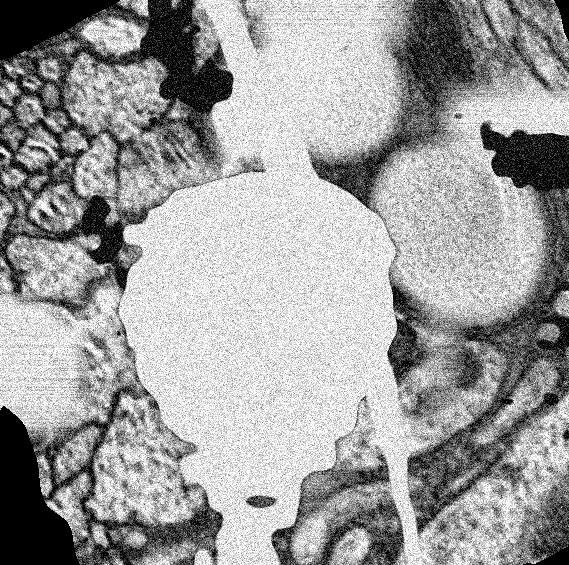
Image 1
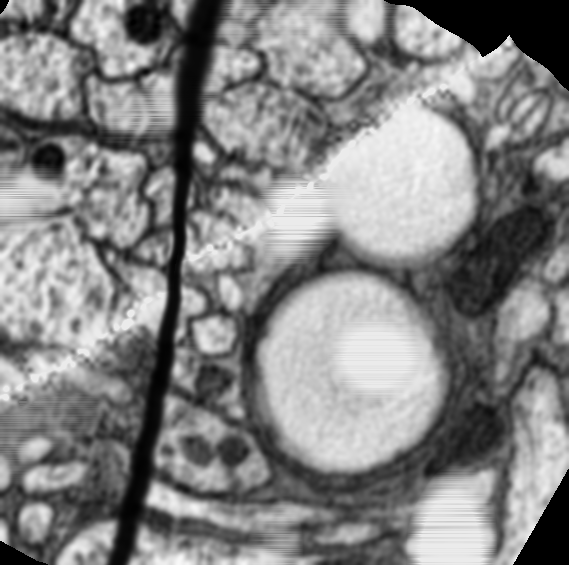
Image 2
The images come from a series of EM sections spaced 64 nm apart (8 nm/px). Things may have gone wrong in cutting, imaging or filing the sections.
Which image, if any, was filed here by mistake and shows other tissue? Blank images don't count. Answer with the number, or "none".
none

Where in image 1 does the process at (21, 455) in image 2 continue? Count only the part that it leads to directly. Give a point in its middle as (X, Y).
(314, 534)

